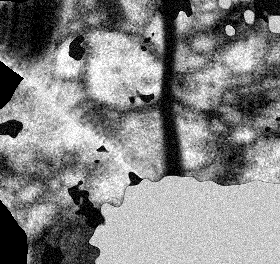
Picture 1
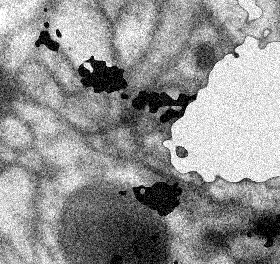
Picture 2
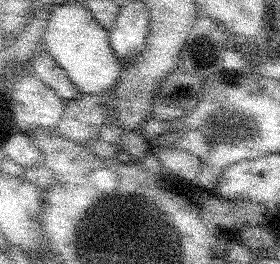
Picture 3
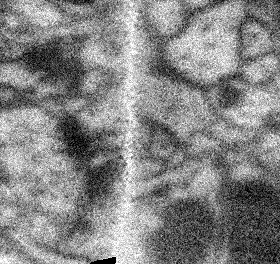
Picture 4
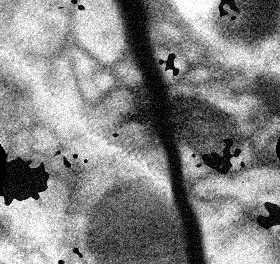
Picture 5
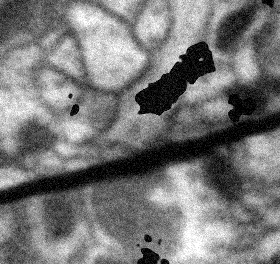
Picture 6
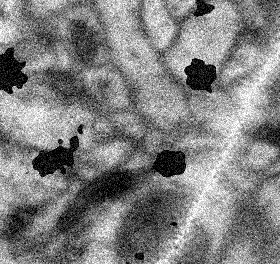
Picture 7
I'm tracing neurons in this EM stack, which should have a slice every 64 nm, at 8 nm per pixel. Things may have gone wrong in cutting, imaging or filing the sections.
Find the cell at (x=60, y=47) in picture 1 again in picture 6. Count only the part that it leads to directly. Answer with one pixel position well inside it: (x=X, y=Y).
(x=66, y=58)

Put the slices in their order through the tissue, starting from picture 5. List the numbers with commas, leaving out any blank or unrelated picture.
5, 2, 3, 7, 6, 4, 1

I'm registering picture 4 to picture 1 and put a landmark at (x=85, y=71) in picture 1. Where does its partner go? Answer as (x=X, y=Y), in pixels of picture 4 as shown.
(x=238, y=47)

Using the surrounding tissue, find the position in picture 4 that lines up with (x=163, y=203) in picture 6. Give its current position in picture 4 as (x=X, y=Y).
(x=148, y=233)

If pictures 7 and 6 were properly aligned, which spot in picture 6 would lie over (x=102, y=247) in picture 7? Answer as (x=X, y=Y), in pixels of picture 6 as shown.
(x=201, y=210)

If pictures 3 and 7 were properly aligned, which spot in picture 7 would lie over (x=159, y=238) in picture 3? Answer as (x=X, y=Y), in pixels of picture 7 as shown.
(x=133, y=232)

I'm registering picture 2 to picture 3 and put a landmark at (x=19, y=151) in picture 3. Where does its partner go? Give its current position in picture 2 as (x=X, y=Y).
(x=14, y=133)

